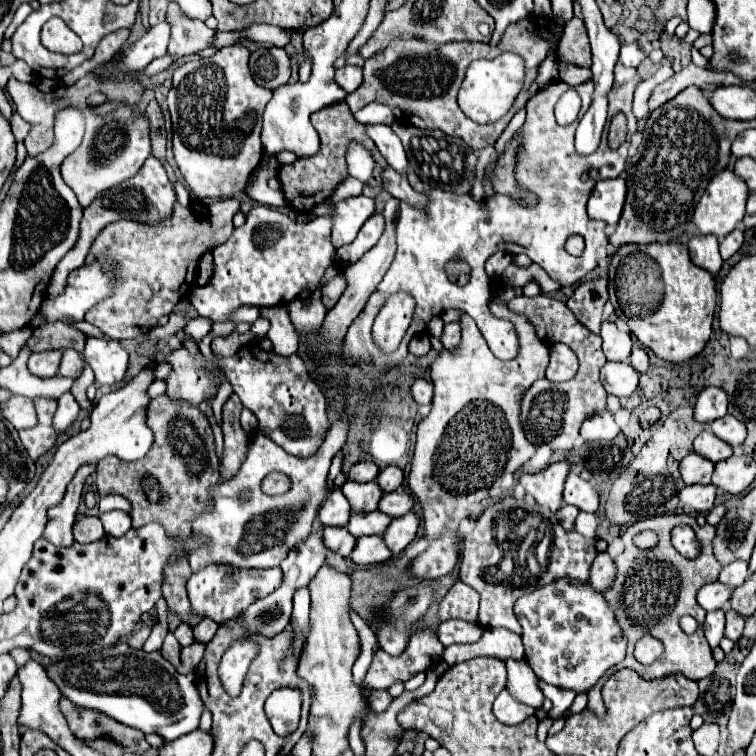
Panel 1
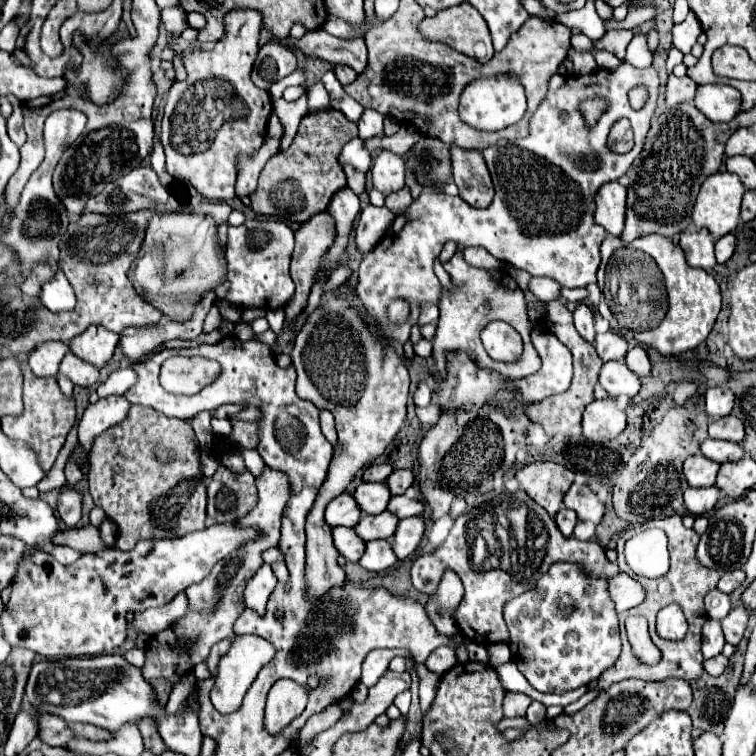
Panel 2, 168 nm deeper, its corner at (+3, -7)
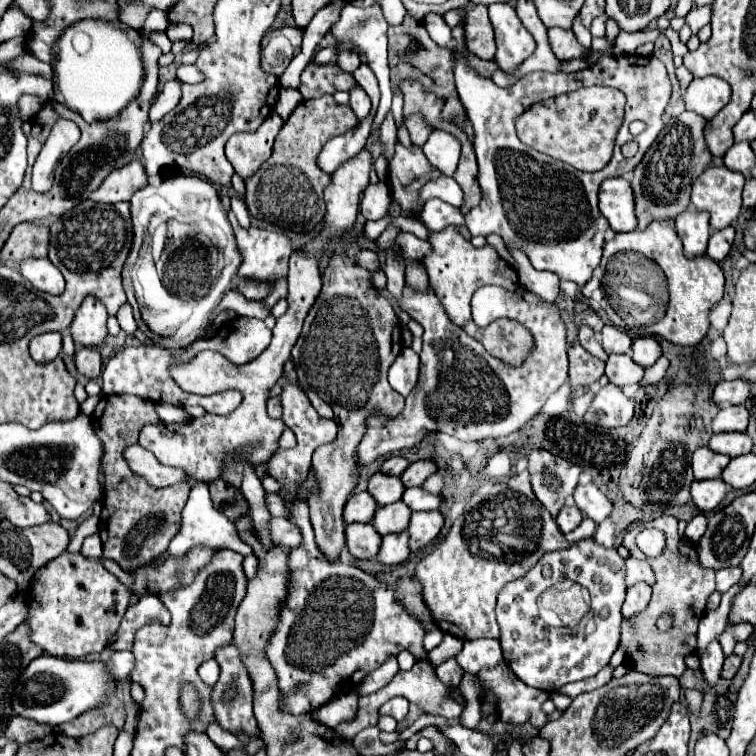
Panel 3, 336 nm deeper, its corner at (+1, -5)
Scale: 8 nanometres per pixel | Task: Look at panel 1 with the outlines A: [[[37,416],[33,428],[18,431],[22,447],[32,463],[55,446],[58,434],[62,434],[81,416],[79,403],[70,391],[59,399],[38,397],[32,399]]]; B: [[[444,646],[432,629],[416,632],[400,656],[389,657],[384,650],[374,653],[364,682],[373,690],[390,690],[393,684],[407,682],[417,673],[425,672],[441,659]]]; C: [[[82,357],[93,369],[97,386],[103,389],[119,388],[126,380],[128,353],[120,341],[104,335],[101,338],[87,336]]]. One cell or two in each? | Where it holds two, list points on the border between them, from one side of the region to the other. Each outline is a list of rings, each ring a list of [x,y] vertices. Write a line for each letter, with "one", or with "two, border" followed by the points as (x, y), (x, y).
A: two, border (57, 399), (57, 406), (53, 414), (53, 426), (58, 433)
B: one
C: one

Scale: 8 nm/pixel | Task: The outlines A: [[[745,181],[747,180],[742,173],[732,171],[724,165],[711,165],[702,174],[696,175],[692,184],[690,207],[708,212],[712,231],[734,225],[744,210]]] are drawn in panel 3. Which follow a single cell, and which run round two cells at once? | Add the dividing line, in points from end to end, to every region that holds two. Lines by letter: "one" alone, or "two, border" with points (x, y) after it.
A: one

